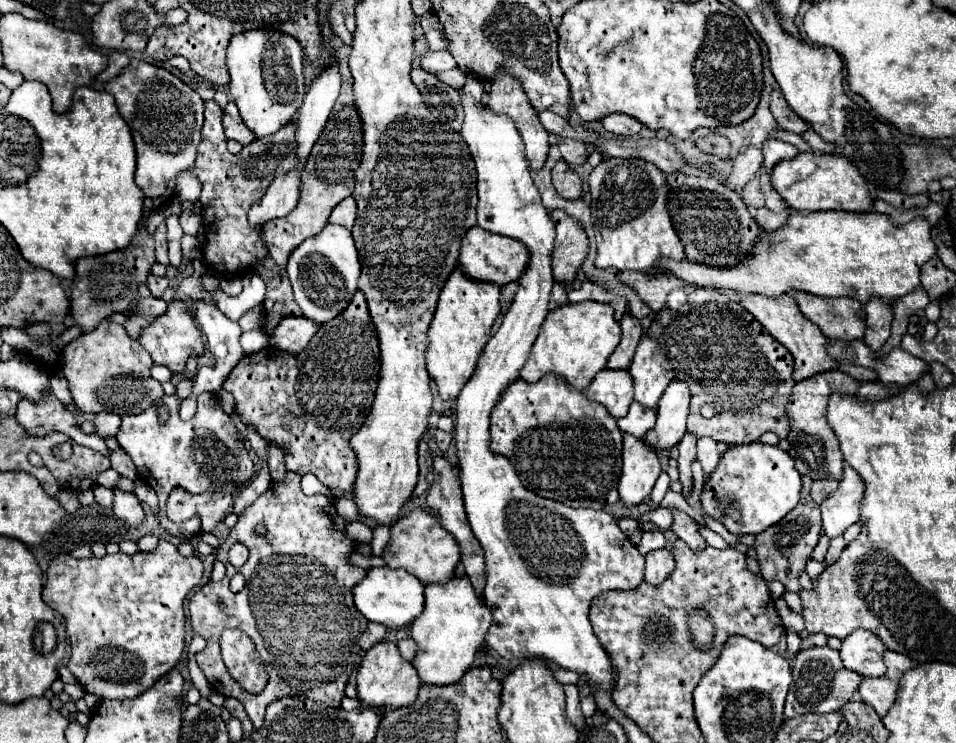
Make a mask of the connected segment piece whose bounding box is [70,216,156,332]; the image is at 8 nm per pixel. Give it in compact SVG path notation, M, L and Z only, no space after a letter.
M146 216L140 220L138 230L124 250L116 250L104 256L90 256L90 258L80 258L76 262L76 276L72 280L72 300L70 300L70 314L74 322L84 330L90 332L94 330L102 320L106 320L114 312L128 312L136 288L140 282L146 282L154 260L154 236L146 230L144 224Z

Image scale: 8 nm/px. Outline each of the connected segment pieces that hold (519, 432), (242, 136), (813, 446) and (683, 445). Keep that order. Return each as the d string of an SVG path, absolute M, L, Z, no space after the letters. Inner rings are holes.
M546 374L534 384L524 380L512 382L490 414L490 436L492 452L506 456L524 488L542 498L564 504L572 500L616 504L620 500L618 480L622 474L622 432L616 424L616 418L612 418L604 406L588 400L586 394L568 386L566 380L556 374Z
M230 102L230 104L226 106L226 110L224 110L224 132L226 132L228 140L236 140L236 142L240 142L242 146L250 144L250 142L256 138L256 136L248 130L248 126L242 122L240 112L238 112L238 108L236 108L234 102Z
M816 374L794 386L786 408L788 416L792 418L792 432L788 436L790 456L794 458L800 474L810 476L812 480L834 478L840 482L844 472L844 458L838 448L838 438L828 424L818 426L818 420L826 418L826 408L828 408L828 398L824 398L824 374Z
M686 434L682 438L682 442L678 444L680 450L680 458L678 458L678 472L680 472L680 482L682 482L682 496L688 500L688 496L692 494L692 462L696 460L696 436Z

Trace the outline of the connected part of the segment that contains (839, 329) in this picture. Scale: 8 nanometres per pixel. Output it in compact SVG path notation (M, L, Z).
M806 292L794 294L808 320L822 328L830 340L862 340L866 330L866 312L854 298L822 298Z

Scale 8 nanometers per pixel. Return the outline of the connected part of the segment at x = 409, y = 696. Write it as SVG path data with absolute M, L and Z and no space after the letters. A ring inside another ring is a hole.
M386 640L374 644L364 654L356 680L358 680L356 682L358 698L364 706L368 704L368 706L382 706L382 708L402 708L404 704L412 704L412 700L416 700L420 688L420 678L416 668L400 656L396 642L386 642Z

